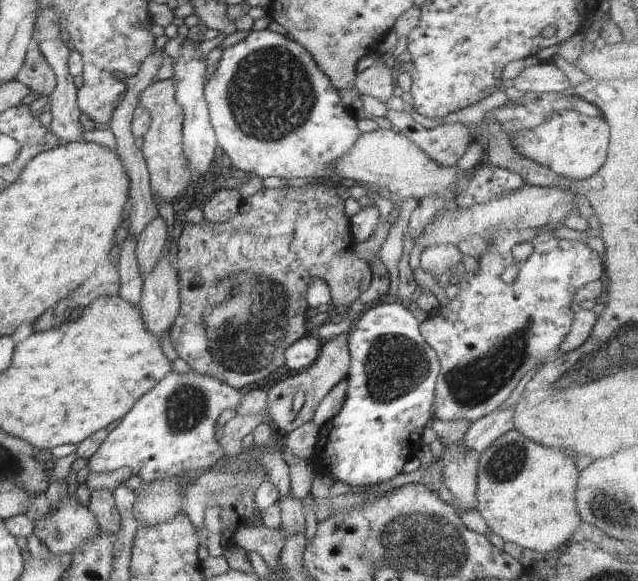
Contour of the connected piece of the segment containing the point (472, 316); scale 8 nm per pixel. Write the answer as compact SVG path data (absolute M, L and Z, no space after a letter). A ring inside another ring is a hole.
M510 228L497 230L486 234L490 237L490 247L484 255L476 258L478 263L478 272L465 272L462 276L461 282L457 285L460 293L447 306L439 306L437 309L429 312L428 319L420 324L420 332L425 341L437 352L437 357L440 361L440 372L438 379L436 379L435 394L433 406L433 416L440 420L469 420L471 423L480 420L483 416L490 414L493 410L498 409L506 402L508 397L512 395L512 391L517 387L520 379L532 370L538 364L544 364L553 352L556 352L563 343L563 338L572 329L572 322L574 322L575 313L572 312L571 307L573 298L576 292L586 286L586 284L604 279L605 271L602 263L602 257L586 246L586 243L580 240L559 240L559 238L552 236L553 230L534 228ZM520 243L530 243L534 247L534 252L524 262L518 262L512 256L512 248ZM508 266L516 266L518 269L517 278L511 284L506 284L502 280L502 274Z

